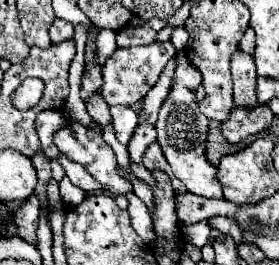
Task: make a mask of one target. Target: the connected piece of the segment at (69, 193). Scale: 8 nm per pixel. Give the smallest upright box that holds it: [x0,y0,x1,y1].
[60,176,86,206]

